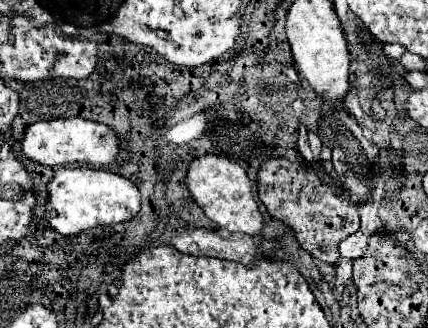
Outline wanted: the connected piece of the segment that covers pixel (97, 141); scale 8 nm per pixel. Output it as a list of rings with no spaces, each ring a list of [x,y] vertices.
[[[81,117],[53,119],[53,121],[41,121],[41,123],[29,125],[21,139],[21,151],[29,161],[33,161],[37,165],[45,165],[45,167],[55,167],[55,165],[103,167],[117,157],[119,139],[117,139],[113,127],[109,127],[109,125],[87,121]]]

